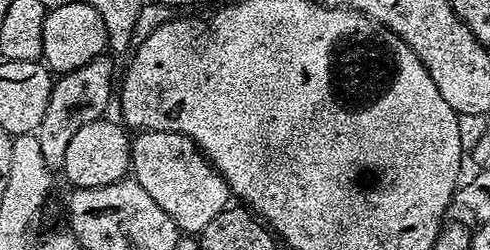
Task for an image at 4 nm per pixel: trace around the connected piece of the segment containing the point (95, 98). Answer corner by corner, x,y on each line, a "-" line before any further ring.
106,55
94,57
83,66
63,72
55,80
54,89
48,99
48,107
44,110
44,119
40,119
40,127
36,136
40,139
40,151
44,154
44,163
52,171
61,170
64,163
64,151
68,151
68,143
80,127
93,121
103,120
107,116
106,108
110,105
110,96
116,93
116,77
114,81
114,65

